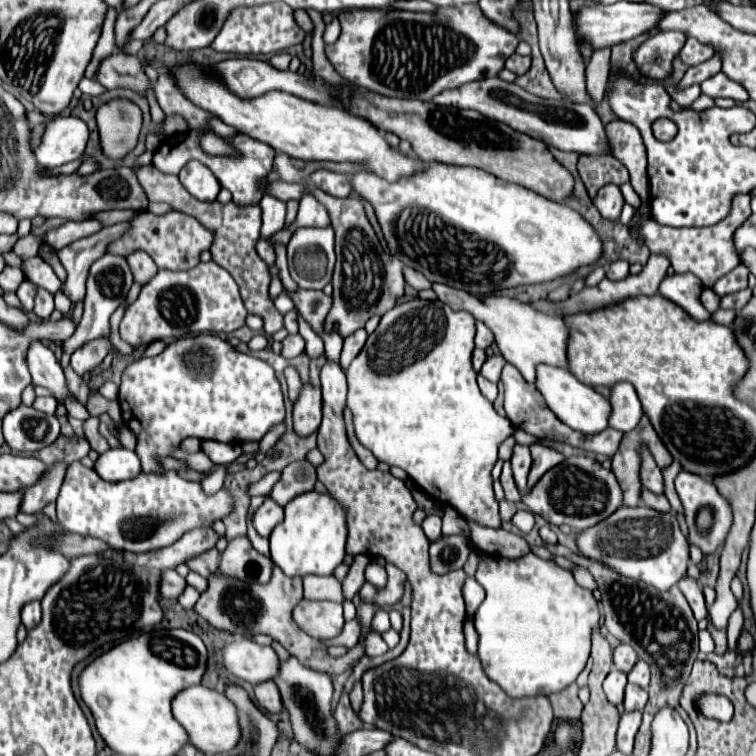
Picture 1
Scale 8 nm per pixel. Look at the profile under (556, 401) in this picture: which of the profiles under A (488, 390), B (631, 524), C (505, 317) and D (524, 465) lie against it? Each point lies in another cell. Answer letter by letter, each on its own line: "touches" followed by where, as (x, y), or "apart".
A: apart
B: apart
C: touches (546, 364)
D: apart

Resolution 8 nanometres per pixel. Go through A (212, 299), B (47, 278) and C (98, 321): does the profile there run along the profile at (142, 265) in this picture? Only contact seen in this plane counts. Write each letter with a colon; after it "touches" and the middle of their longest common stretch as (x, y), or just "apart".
A: touches (151, 278)
B: apart
C: touches (130, 269)

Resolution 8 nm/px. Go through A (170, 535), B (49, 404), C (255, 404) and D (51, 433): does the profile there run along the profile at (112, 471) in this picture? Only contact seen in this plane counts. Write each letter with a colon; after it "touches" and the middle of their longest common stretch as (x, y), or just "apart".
A: touches (114, 481)
B: apart
C: touches (139, 460)
D: apart

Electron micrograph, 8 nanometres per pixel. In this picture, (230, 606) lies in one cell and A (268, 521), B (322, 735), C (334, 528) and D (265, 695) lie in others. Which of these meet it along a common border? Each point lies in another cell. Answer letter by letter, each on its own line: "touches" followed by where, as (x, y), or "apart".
A: apart
B: touches (307, 666)
C: touches (287, 574)
D: apart

